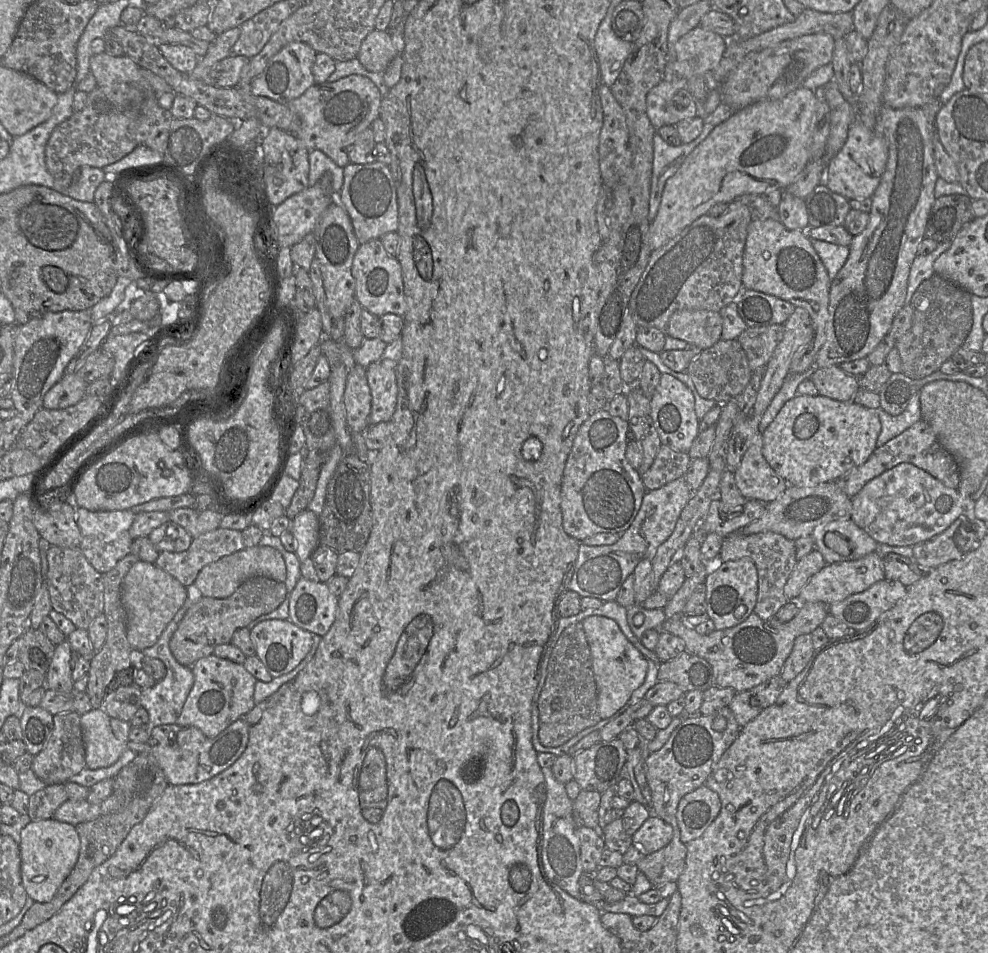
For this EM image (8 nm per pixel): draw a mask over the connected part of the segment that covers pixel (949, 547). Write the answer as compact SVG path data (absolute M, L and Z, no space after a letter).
M958 518L942 533L913 545L913 559L916 563L923 569L931 570L963 557L964 553L954 542L954 535L963 522Z

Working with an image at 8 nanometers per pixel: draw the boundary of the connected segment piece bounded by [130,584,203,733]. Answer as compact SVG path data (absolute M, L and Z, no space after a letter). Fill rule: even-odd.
M194 585L186 587L187 598L182 607L177 611L173 619L169 622L157 642L150 648L146 648L142 651L131 650L130 659L132 667L135 669L141 668L141 661L144 657L157 658L161 660L167 669L166 676L163 680L156 682L152 687L142 689L141 693L141 705L149 714L149 722L146 725L146 730L150 733L150 730L159 725L176 724L176 721L181 714L185 701L194 684L194 675L191 667L180 664L173 656L170 650L170 639L176 631L180 621L183 619L186 611L198 602L202 597L200 590Z

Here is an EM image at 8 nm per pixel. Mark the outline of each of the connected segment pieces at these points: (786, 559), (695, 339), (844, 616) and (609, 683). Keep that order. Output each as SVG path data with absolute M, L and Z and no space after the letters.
M740 531L723 539L719 561L728 562L748 557L753 560L758 577L757 600L753 613L763 620L769 620L783 605L788 602L784 586L796 563L795 542L775 532L761 532L744 535Z
M683 309L673 313L665 333L704 350L721 340L722 326L719 312Z
M884 578L863 592L830 604L829 613L854 630L864 630L901 600L906 592L907 587L900 581Z
M591 616L581 623L592 658L592 670L597 686L598 713L601 719L607 719L623 707L633 691L644 682L648 670L647 659L626 639L614 620Z

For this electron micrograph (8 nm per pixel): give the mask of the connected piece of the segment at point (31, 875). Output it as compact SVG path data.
M54 818L31 821L20 833L21 878L28 897L35 902L50 901L73 870L80 851L76 827Z

